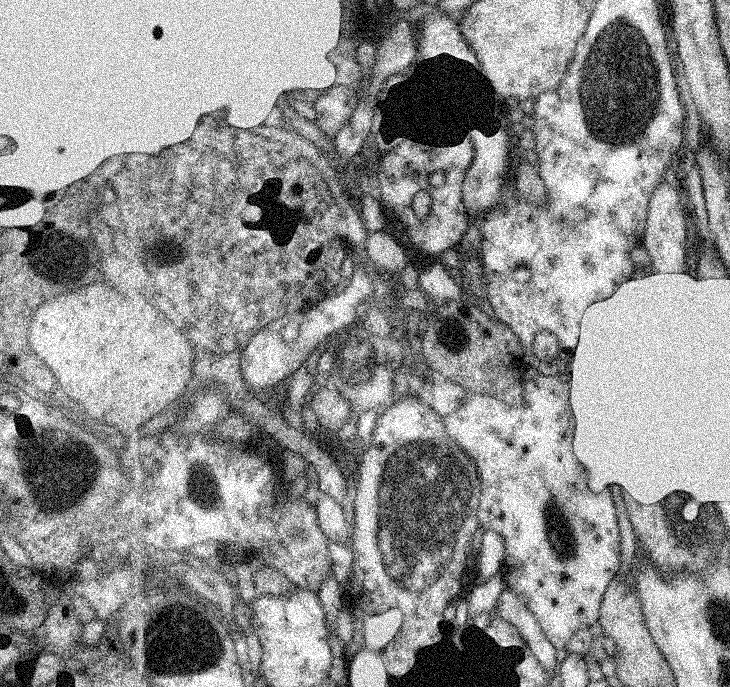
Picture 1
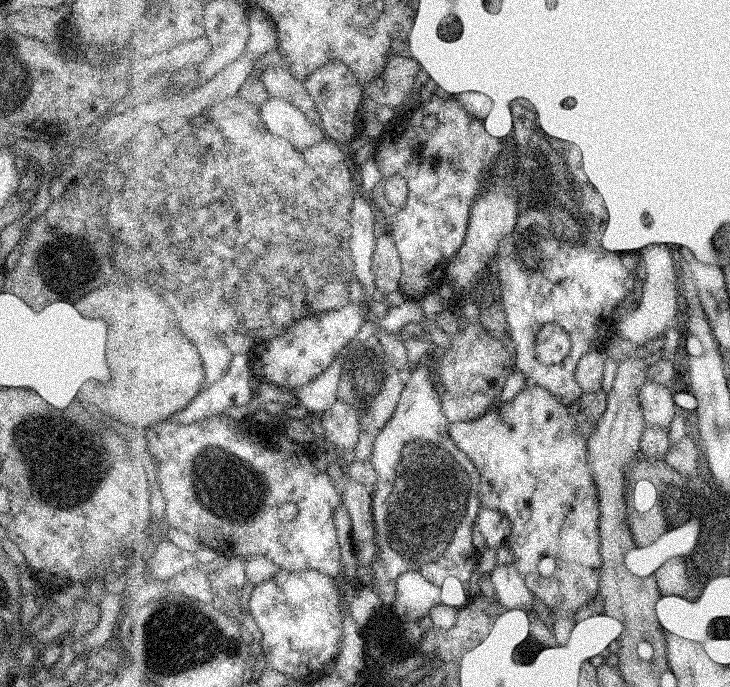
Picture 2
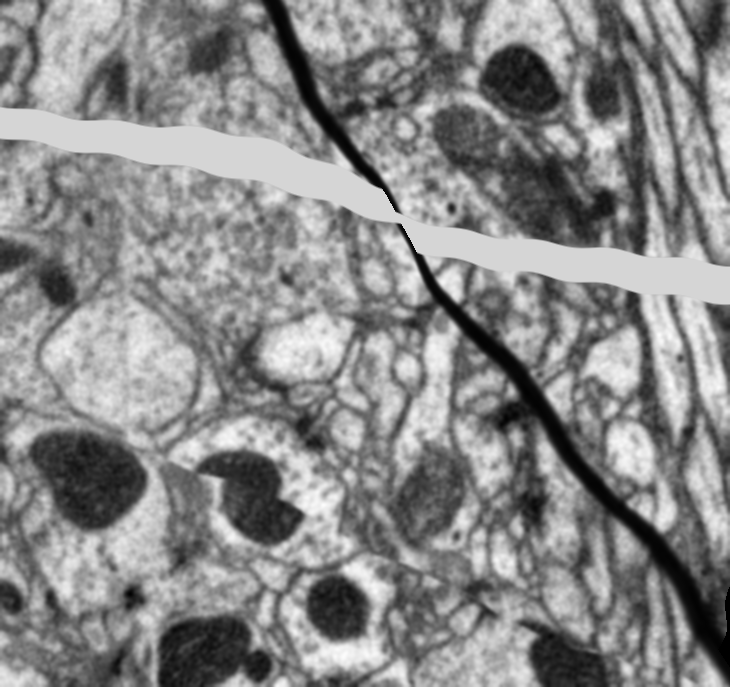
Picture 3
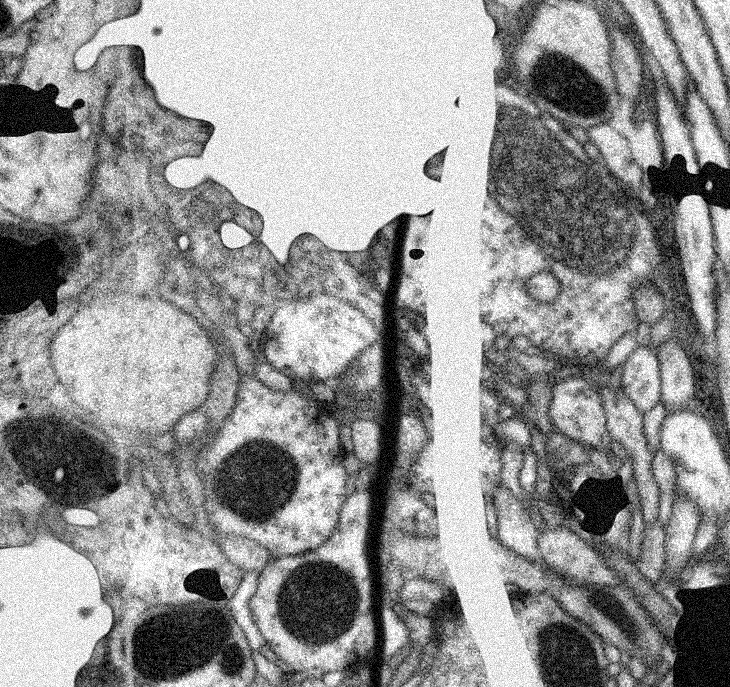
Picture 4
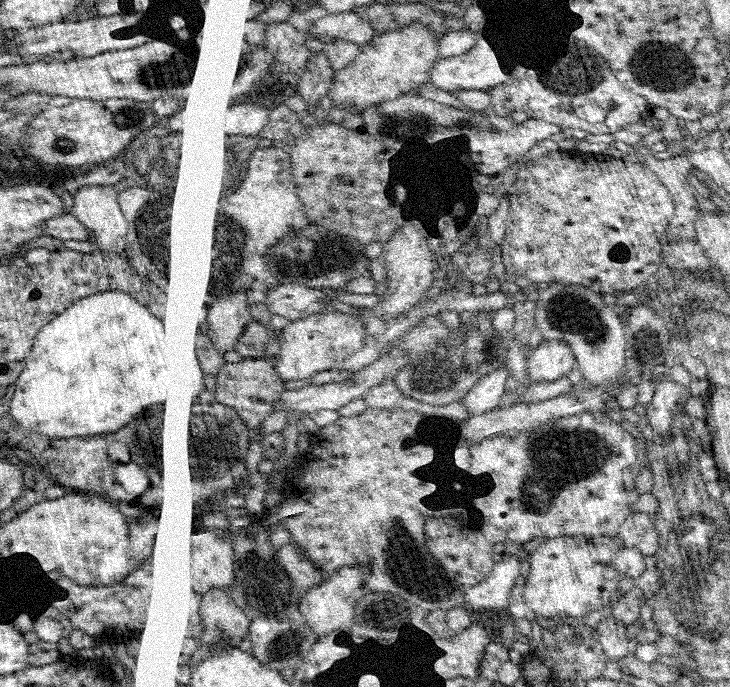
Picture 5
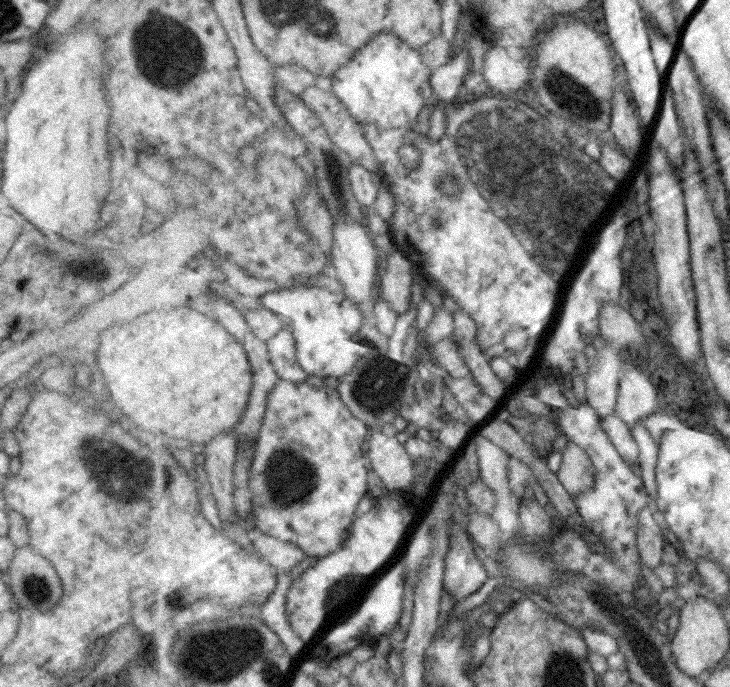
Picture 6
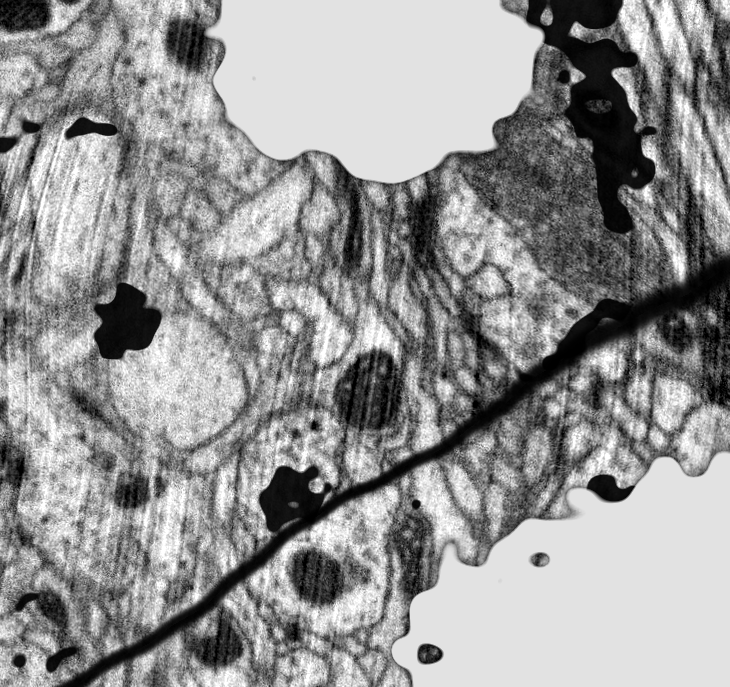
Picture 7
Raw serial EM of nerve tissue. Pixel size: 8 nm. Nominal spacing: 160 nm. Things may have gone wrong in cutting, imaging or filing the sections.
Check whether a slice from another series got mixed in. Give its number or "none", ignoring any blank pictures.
5

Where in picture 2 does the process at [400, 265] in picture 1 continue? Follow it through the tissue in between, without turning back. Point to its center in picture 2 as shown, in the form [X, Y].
[388, 265]

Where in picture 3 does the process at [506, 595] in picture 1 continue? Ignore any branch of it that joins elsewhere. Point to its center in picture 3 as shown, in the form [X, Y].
[505, 556]

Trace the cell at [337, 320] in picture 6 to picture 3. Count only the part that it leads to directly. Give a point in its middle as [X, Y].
[310, 350]

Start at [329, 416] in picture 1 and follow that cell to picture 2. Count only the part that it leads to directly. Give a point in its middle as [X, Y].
[342, 423]

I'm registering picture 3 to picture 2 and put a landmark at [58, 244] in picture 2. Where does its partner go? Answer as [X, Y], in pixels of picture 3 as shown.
[47, 253]

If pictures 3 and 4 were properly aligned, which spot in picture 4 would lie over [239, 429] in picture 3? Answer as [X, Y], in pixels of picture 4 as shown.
[248, 426]

